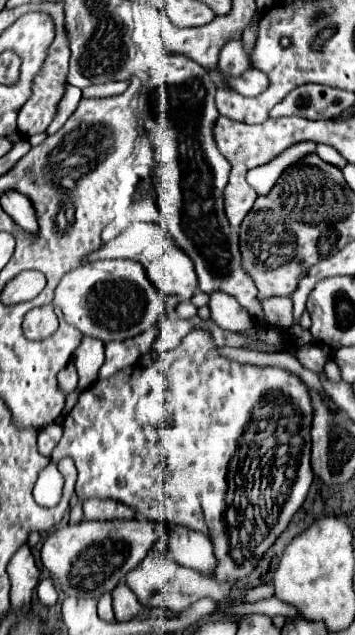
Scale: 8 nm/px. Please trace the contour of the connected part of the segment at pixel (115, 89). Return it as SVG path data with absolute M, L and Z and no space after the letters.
M105 83L105 85L91 85L83 89L83 97L111 97L111 95L121 95L129 83Z

